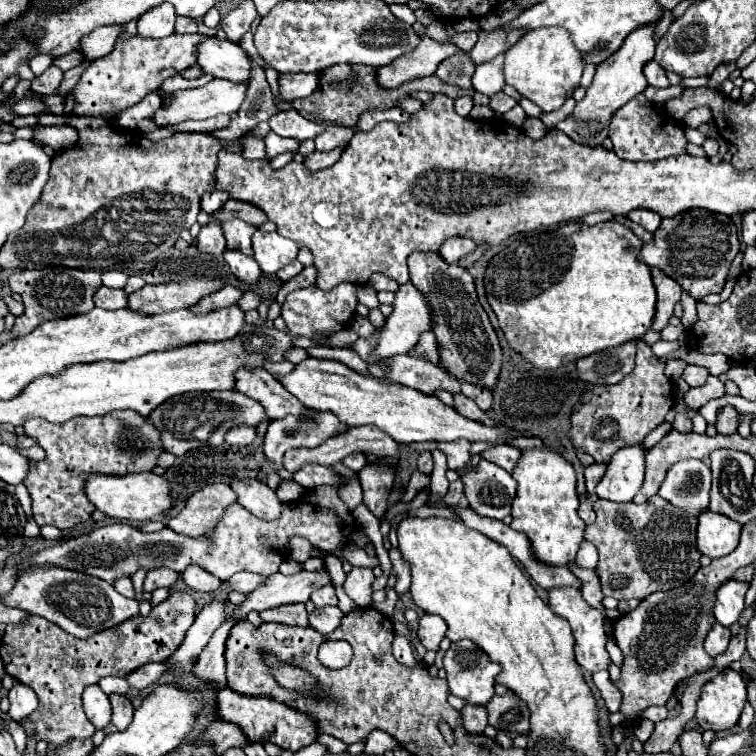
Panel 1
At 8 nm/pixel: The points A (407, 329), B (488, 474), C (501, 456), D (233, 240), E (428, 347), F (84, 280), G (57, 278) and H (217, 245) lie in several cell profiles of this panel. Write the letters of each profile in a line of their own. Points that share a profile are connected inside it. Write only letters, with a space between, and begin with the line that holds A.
A
B
C
D
E
F G
H

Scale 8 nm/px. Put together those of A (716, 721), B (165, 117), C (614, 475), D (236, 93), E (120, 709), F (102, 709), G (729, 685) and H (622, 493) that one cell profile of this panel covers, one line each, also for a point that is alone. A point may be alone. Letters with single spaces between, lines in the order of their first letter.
A G
B D
C H
E
F

